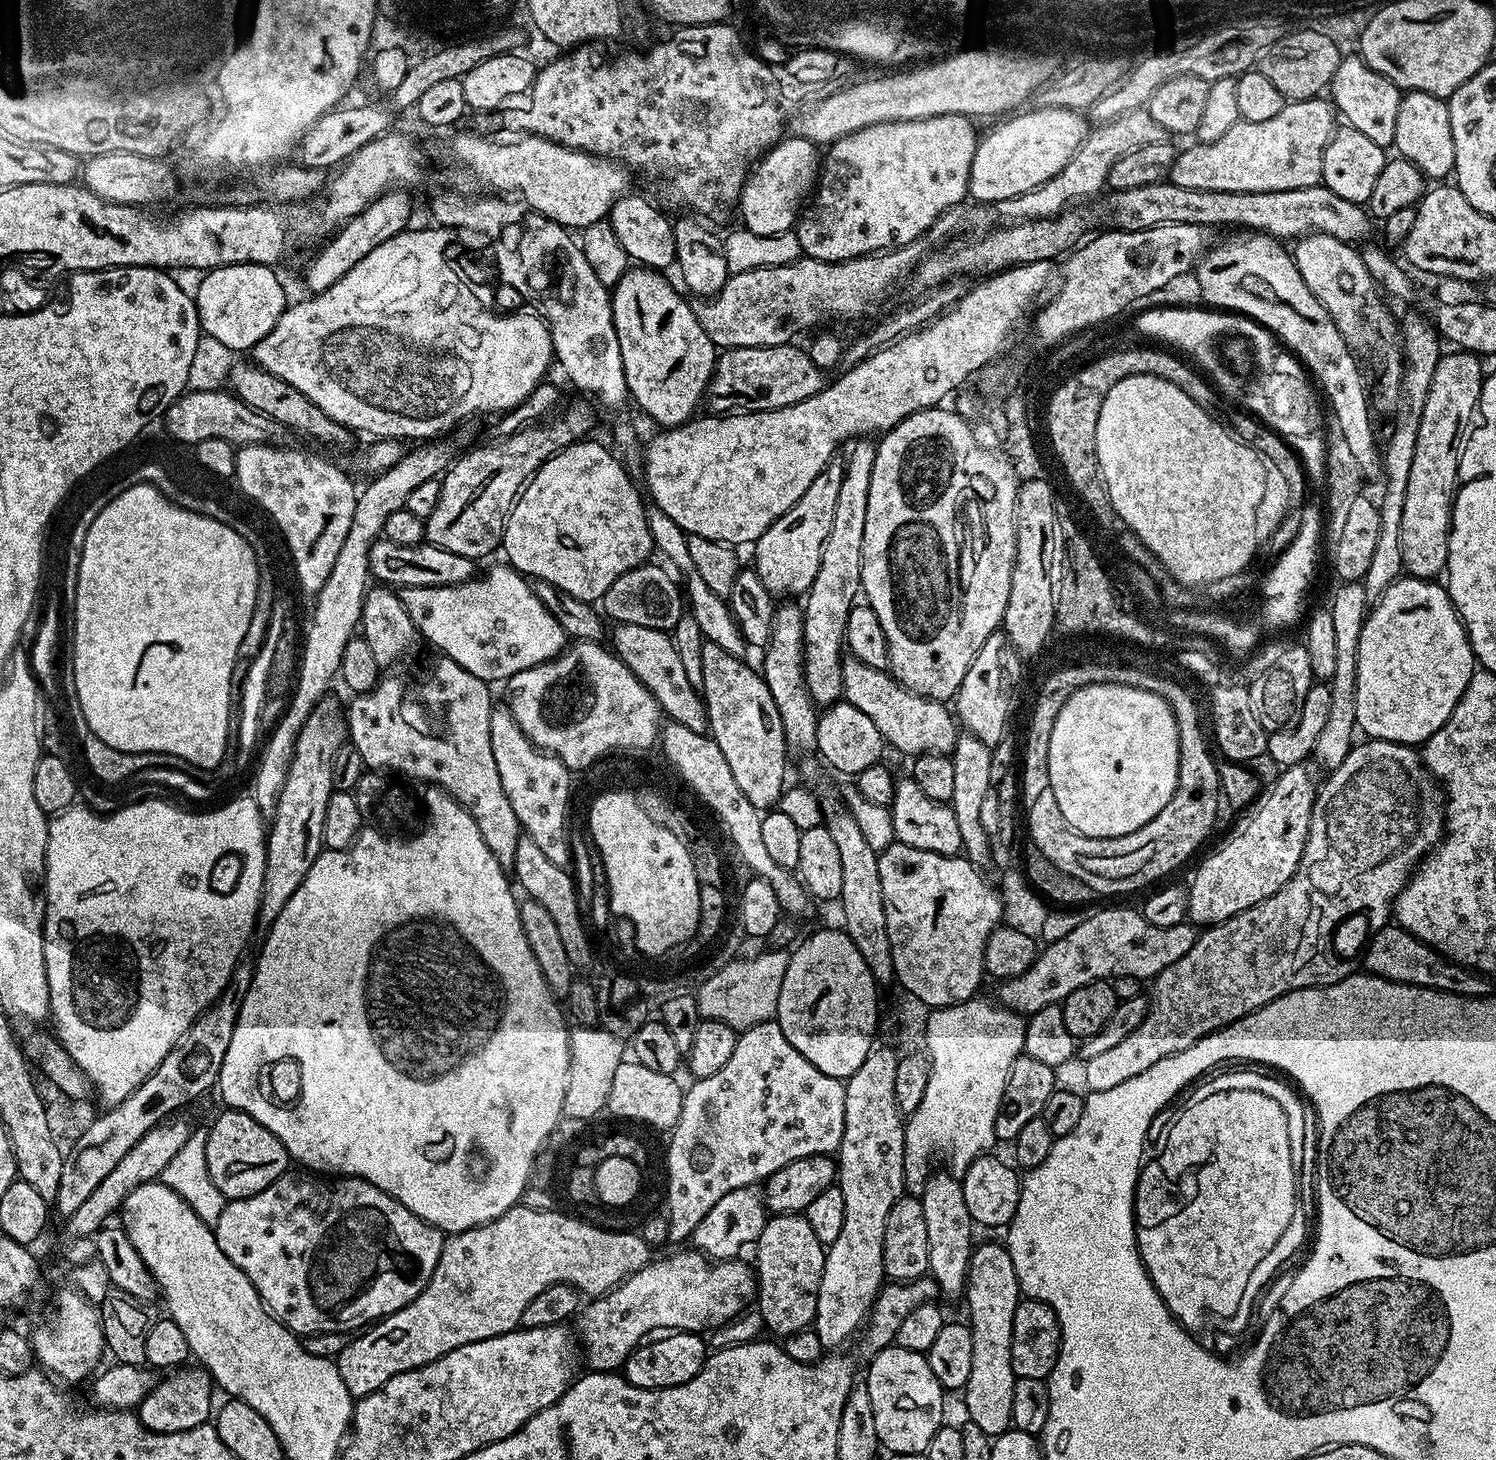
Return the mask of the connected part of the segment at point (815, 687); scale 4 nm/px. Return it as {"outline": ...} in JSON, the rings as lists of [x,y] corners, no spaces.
{"outline":[[[856,438],[844,460],[842,487],[834,505],[834,523],[822,546],[822,562],[814,582],[802,600],[804,613],[804,681],[818,706],[835,704],[844,691],[842,655],[846,645],[844,627],[853,604],[857,603],[862,578],[862,538],[866,530],[866,506],[870,503],[870,474],[874,470],[877,441]]]}

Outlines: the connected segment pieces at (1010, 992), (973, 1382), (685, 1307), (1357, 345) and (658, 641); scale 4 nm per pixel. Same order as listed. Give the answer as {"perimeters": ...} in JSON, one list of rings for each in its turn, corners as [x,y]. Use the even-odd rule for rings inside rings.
{"perimeters":[[[[1132,908],[1096,910],[1086,922],[1070,931],[1064,938],[1049,943],[1021,976],[1003,981],[999,1003],[1017,1014],[1031,1014],[1051,1004],[1060,1004],[1074,994],[1078,986],[1095,980],[1111,981],[1117,976],[1133,976],[1148,982],[1166,966],[1178,962],[1198,935],[1197,925],[1191,922],[1174,926],[1154,926],[1143,911]]],[[[1003,1243],[980,1244],[972,1249],[972,1257],[968,1263],[968,1317],[966,1323],[972,1329],[974,1338],[974,1359],[970,1365],[970,1378],[962,1390],[964,1408],[968,1411],[967,1419],[978,1430],[982,1430],[990,1438],[995,1438],[1012,1428],[1012,1407],[1014,1406],[1014,1366],[1010,1362],[1010,1342],[1014,1338],[1014,1310],[1020,1304],[1022,1293],[1018,1274],[1014,1274],[1014,1262],[1010,1262],[1010,1254]]],[[[687,1251],[676,1252],[665,1260],[653,1259],[621,1280],[611,1292],[595,1297],[589,1303],[592,1305],[579,1313],[580,1336],[588,1347],[584,1356],[591,1371],[612,1372],[619,1369],[633,1348],[652,1334],[647,1332],[655,1328],[700,1334],[705,1331],[703,1328],[715,1330],[731,1321],[728,1319],[736,1312],[735,1298],[712,1293],[727,1282],[727,1274],[712,1272],[713,1265],[703,1252]]],[[[1321,232],[1301,236],[1295,244],[1296,248],[1291,249],[1292,259],[1296,261],[1298,274],[1302,274],[1302,282],[1310,286],[1310,294],[1314,294],[1314,298],[1326,306],[1348,349],[1355,352],[1357,357],[1368,356],[1370,361],[1375,362],[1372,366],[1376,371],[1375,407],[1377,404],[1380,408],[1395,409],[1400,403],[1404,373],[1400,324],[1388,313],[1384,305],[1385,297],[1372,280],[1361,253],[1349,241]]],[[[616,624],[613,629],[613,632],[612,629],[610,632],[611,651],[636,675],[638,682],[646,686],[661,713],[673,724],[681,724],[695,732],[707,733],[708,707],[704,705],[703,695],[694,686],[690,686],[685,667],[682,666],[678,650],[673,644],[673,637],[667,631],[645,624]]]]}

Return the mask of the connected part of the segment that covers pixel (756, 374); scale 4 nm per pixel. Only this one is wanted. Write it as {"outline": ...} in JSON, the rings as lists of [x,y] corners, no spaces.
{"outline":[[[795,343],[779,344],[773,348],[725,348],[717,355],[716,364],[712,367],[712,376],[708,379],[706,404],[716,414],[735,414],[737,412],[762,412],[767,414],[775,408],[794,406],[794,402],[806,402],[814,394],[818,394],[826,383],[825,369],[814,366],[810,362],[807,351],[803,347],[796,348]]]}

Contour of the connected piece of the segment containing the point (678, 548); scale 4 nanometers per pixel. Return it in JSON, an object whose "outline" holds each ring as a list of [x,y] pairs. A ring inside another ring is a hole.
{"outline":[[[649,507],[647,513],[648,529],[652,535],[655,551],[657,553],[664,552],[665,558],[669,560],[667,563],[677,573],[680,571],[684,575],[685,585],[683,584],[683,587],[686,589],[686,608],[698,622],[703,639],[707,643],[722,646],[722,650],[726,650],[732,656],[743,657],[745,655],[744,651],[746,651],[744,635],[740,633],[736,619],[732,617],[732,610],[728,602],[723,597],[714,594],[714,590],[710,590],[710,586],[706,586],[706,582],[702,582],[702,576],[698,574],[698,570],[694,570],[694,562],[690,562],[688,536],[678,526],[678,522],[674,522],[674,518],[668,517],[667,514],[662,514],[660,508]],[[686,587],[688,587],[688,592]]]}

